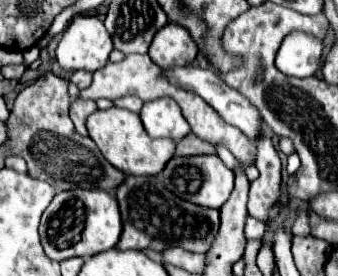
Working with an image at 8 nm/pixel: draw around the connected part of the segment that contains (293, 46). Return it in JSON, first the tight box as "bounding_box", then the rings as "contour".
{"bounding_box":[275,33,321,77],"contour":[[[291,33],[277,51],[275,67],[289,77],[309,77],[321,67],[321,41],[305,33]]]}

